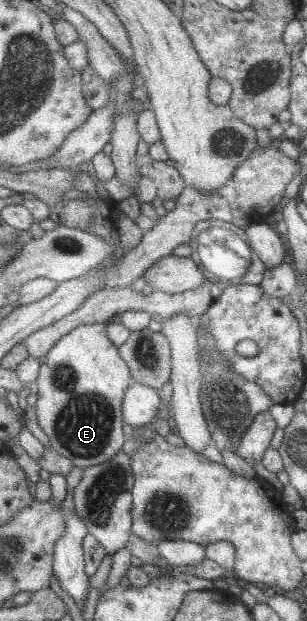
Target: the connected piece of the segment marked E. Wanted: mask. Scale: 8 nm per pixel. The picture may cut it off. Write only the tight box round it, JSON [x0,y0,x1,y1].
[36,323,135,469]

